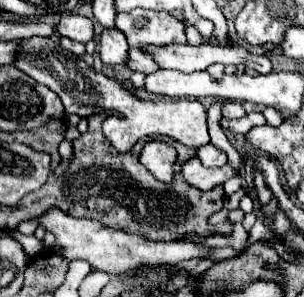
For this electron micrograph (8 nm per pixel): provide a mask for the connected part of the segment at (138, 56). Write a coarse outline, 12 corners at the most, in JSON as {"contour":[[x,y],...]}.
{"contour":[[141,48],[129,50],[127,66],[133,72],[159,70],[151,54]]}

